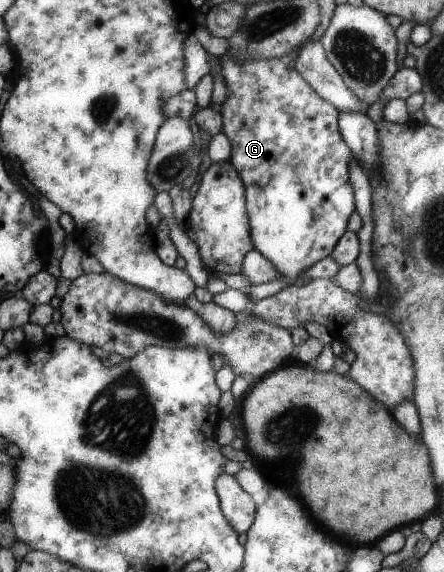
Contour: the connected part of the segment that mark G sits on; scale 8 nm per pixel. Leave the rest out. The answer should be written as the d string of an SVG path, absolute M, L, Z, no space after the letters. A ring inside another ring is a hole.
M224 54L220 57L221 74L227 89L227 98L218 106L222 118L222 131L230 142L232 153L230 154L230 165L236 170L242 183L246 184L246 209L249 212L250 237L252 238L253 248L267 261L272 264L274 271L277 273L274 279L283 279L292 282L296 276L300 276L307 269L310 269L315 263L321 259L328 257L335 248L338 240L345 235L349 217L353 214L354 198L352 198L352 188L348 184L348 170L346 170L346 162L353 158L352 152L342 141L341 134L336 130L336 116L340 116L340 112L336 112L328 102L318 97L314 90L293 70L286 66L284 59L269 60L252 60L252 61L236 61Z

